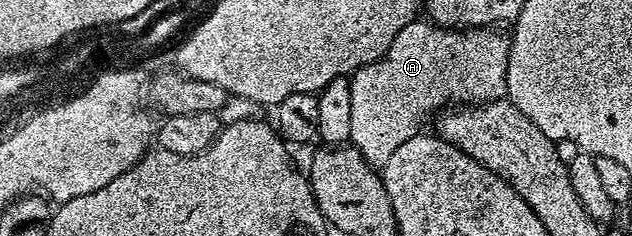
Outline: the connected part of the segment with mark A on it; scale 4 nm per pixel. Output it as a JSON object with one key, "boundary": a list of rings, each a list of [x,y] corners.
{"boundary":[[[416,18],[392,38],[392,46],[379,60],[358,68],[349,77],[352,94],[349,143],[371,166],[381,169],[403,142],[423,131],[422,123],[430,115],[441,113],[447,106],[487,104],[489,100],[503,99],[509,53],[509,35],[497,27],[440,28]]]}

